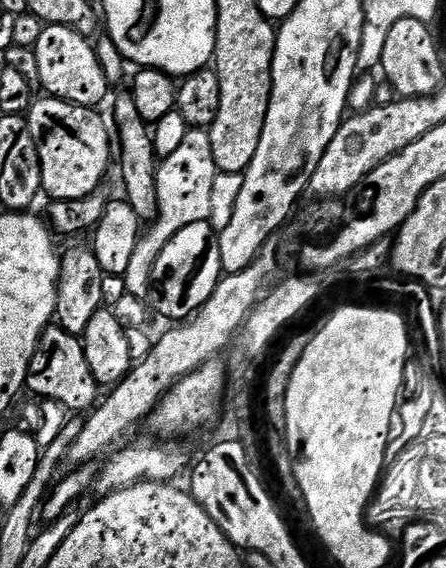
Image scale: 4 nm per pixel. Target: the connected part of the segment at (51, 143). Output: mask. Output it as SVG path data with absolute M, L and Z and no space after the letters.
M55 98L37 99L26 113L28 129L34 138L34 146L38 150L40 169L42 170L41 189L49 192L52 200L81 200L101 187L104 175L108 172L108 159L113 159L114 144L108 141L108 128L99 116L99 111L83 108L81 104L71 104Z

